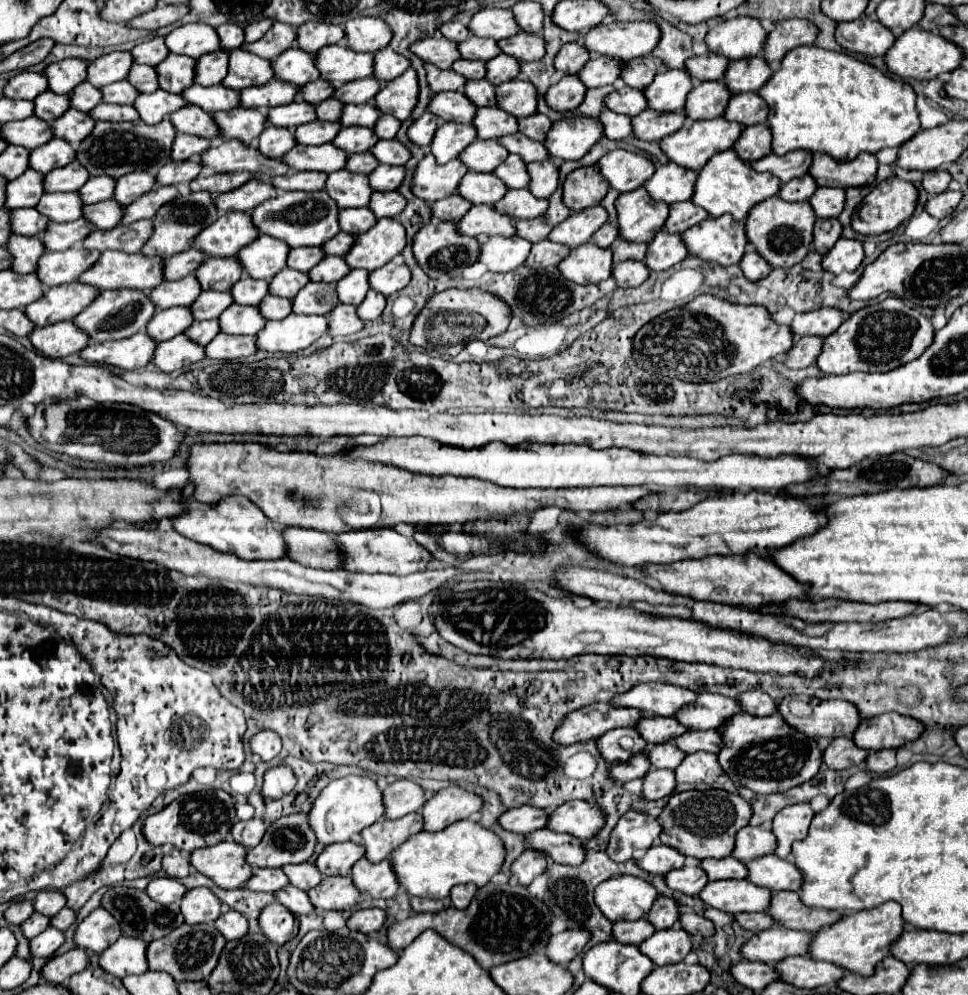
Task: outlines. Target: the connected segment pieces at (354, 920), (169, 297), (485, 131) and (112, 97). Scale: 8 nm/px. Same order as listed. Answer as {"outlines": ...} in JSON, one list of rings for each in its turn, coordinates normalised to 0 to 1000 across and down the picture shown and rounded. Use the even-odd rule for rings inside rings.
{"outlines":[[[[372,914],[360,922],[357,932],[380,940],[384,936],[390,936],[397,930],[397,924],[399,924],[399,918],[395,914]]],[[[194,276],[192,280],[169,282],[163,288],[159,288],[155,292],[155,303],[163,313],[176,309],[196,309],[196,305],[200,305],[200,301],[207,294],[209,292],[205,288],[205,282],[200,280],[200,276]]],[[[517,108],[492,110],[488,126],[494,140],[514,140],[519,136],[529,136],[535,132],[533,120],[529,116],[523,116]]],[[[130,81],[114,83],[114,85],[105,87],[103,91],[105,91],[107,104],[120,104],[120,106],[136,106],[138,99],[143,97],[143,91],[138,91],[138,87],[134,87],[134,83],[130,83]]]]}

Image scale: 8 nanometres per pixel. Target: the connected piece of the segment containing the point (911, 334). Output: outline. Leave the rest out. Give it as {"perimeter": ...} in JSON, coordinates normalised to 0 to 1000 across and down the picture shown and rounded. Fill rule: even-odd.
{"perimeter":[[[917,298],[911,305],[897,307],[880,315],[878,321],[866,329],[866,333],[851,339],[843,367],[851,377],[870,377],[880,373],[915,375],[950,359],[957,349],[963,347],[963,341],[965,329],[959,319],[936,309],[932,301]]]}

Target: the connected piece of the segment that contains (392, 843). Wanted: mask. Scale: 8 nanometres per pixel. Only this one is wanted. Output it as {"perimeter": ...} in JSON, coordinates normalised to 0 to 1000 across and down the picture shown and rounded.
{"perimeter":[[[424,817],[415,823],[393,823],[390,827],[378,831],[372,837],[372,849],[376,851],[376,861],[382,867],[390,867],[407,855],[415,845],[419,845],[424,839],[436,835],[436,819],[434,817]]]}

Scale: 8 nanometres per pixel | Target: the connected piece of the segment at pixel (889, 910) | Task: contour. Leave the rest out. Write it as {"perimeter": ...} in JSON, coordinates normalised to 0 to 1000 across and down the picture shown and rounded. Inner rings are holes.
{"perimeter":[[[915,906],[903,914],[872,920],[862,930],[851,932],[845,938],[841,938],[835,958],[837,958],[837,964],[855,966],[870,972],[872,976],[895,982],[903,978],[905,968],[909,968],[917,960],[919,948],[928,944],[932,936],[934,936],[934,924],[932,924],[930,910],[926,906]]]}

